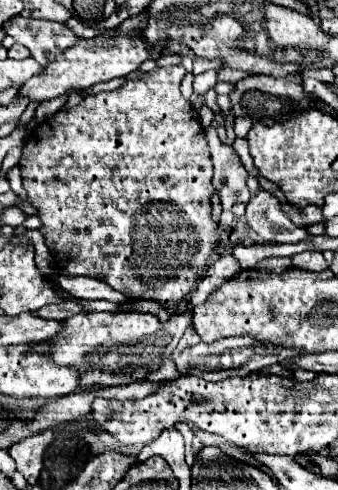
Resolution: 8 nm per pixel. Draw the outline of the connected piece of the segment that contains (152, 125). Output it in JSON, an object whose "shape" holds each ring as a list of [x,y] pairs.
{"shape":[[[182,66],[154,68],[140,80],[126,80],[126,84],[120,86],[118,90],[86,96],[76,108],[68,112],[58,112],[52,118],[38,124],[36,130],[28,136],[20,158],[28,202],[38,210],[38,218],[42,220],[38,232],[44,236],[50,254],[58,256],[58,260],[66,260],[62,270],[70,276],[94,276],[112,286],[120,294],[126,294],[136,300],[154,300],[162,304],[166,310],[178,308],[178,304],[196,288],[198,280],[206,272],[212,256],[220,246],[220,224],[214,222],[212,218],[212,200],[210,200],[210,196],[214,194],[210,148],[204,138],[204,130],[196,118],[198,116],[196,110],[180,94],[180,82],[184,74],[186,70]]]}

